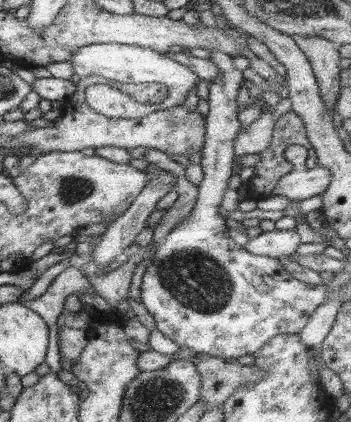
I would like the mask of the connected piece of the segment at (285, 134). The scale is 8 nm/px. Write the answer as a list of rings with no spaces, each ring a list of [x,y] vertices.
[[[282,114],[274,124],[270,146],[256,154],[256,164],[252,166],[254,176],[244,184],[248,188],[250,200],[258,202],[258,200],[270,198],[278,180],[282,180],[282,176],[290,174],[294,170],[282,158],[284,148],[290,146],[290,144],[300,144],[308,150],[306,168],[316,168],[318,166],[318,158],[316,158],[316,152],[314,152],[312,144],[308,142],[308,138],[302,138],[302,122],[286,120],[286,114]]]

